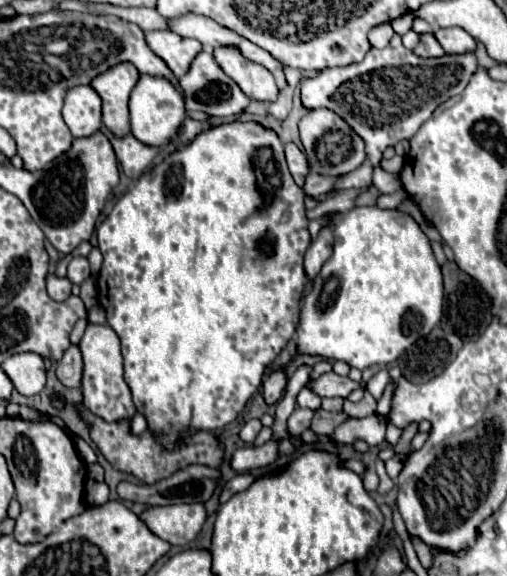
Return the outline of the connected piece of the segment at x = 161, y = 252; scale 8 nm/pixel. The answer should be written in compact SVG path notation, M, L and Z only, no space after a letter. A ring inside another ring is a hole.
M237 122L237 124L221 124L213 130L201 132L193 144L189 144L185 150L175 152L167 156L161 164L157 164L153 170L143 174L135 188L129 190L113 208L113 212L107 216L107 220L99 226L97 238L99 238L99 250L103 255L103 263L99 272L99 304L107 314L107 324L113 328L113 314L115 314L115 332L121 340L123 360L125 360L125 382L133 394L133 402L137 412L141 412L147 420L147 426L167 450L173 450L187 434L199 432L199 430L217 430L233 422L241 410L245 408L247 400L255 394L255 390L261 386L261 378L267 370L267 366L273 364L273 360L279 356L279 352L287 346L287 342L295 336L297 324L299 324L299 310L301 310L301 298L305 288L305 270L303 270L303 254L307 246L311 244L309 236L308 219L305 216L303 206L303 190L293 182L285 156L283 156L283 144L277 138L275 132L265 130L257 122ZM269 150L275 154L277 170L281 168L281 188L271 198L263 198L263 192L259 192L259 186L271 192L271 174L273 164L269 164ZM261 238L271 240L271 246L261 248Z

